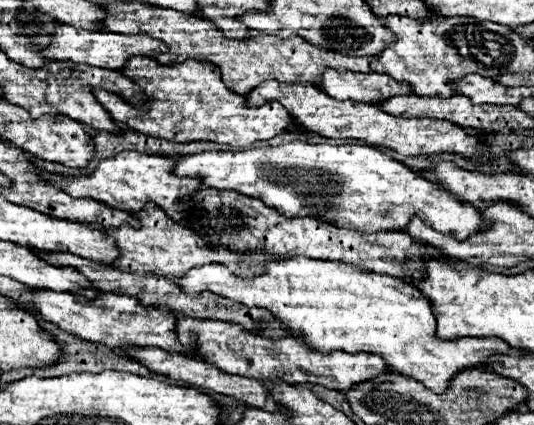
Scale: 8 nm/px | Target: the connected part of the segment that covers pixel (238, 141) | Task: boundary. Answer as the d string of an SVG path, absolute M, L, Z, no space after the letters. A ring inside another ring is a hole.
M135 57L135 59L131 59L131 65L127 67L127 77L135 79L135 83L143 89L143 93L147 93L151 97L147 101L147 107L149 107L147 111L129 105L127 101L123 101L115 93L95 91L95 97L103 103L103 107L107 107L107 111L111 113L111 117L117 123L123 123L123 125L127 125L133 131L139 131L143 135L161 137L161 139L167 139L173 143L213 141L213 143L223 143L223 145L231 145L231 147L249 147L255 141L267 141L267 139L273 139L273 137L285 133L289 129L289 125L293 123L287 109L283 109L283 105L279 105L279 103L265 103L261 107L247 107L247 97L237 95L231 89L227 89L225 83L221 81L219 67L213 63L207 63L207 61L187 59L181 65L161 67L159 63L155 63L149 57Z

